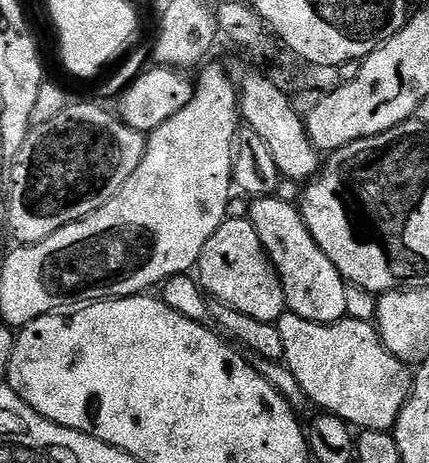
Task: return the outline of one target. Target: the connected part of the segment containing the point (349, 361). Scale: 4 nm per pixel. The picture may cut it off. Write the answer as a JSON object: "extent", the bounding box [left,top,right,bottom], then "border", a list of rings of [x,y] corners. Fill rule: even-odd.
{"extent":[277,310,413,432],"border":[[[290,310],[284,312],[277,323],[281,342],[285,342],[282,363],[286,364],[293,378],[297,378],[308,401],[319,407],[316,409],[341,418],[355,430],[391,432],[394,429],[397,418],[411,393],[413,372],[384,346],[383,339],[379,337],[379,329],[374,323],[344,318],[335,324],[314,324],[301,319]]]}

